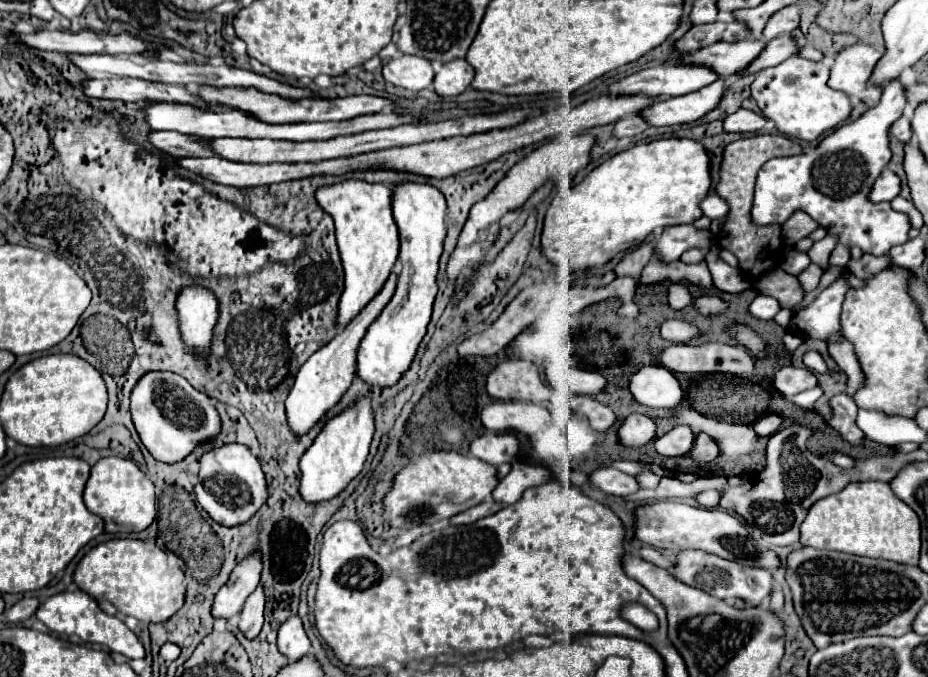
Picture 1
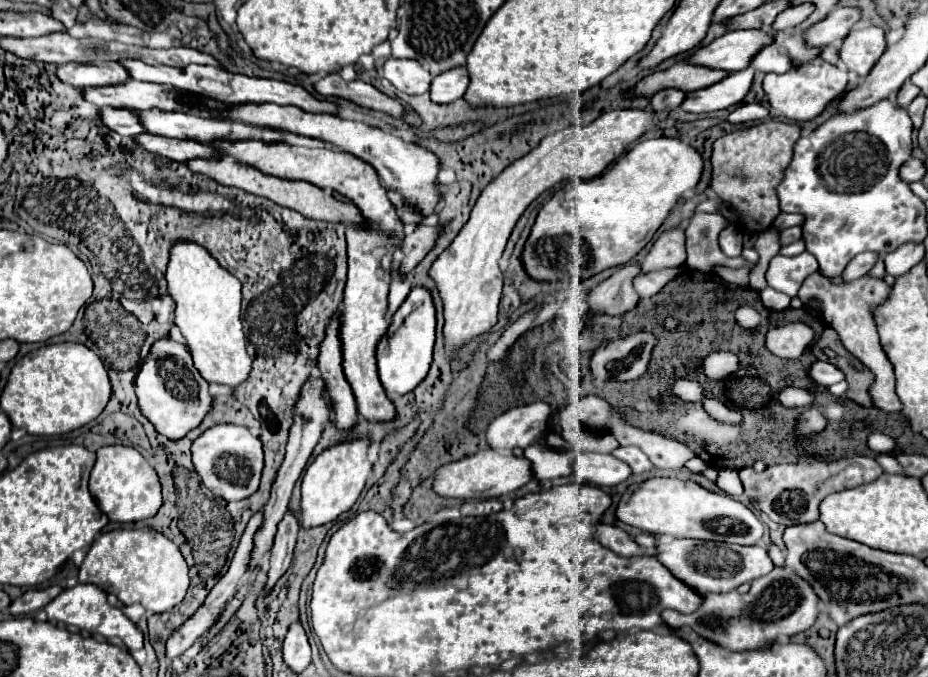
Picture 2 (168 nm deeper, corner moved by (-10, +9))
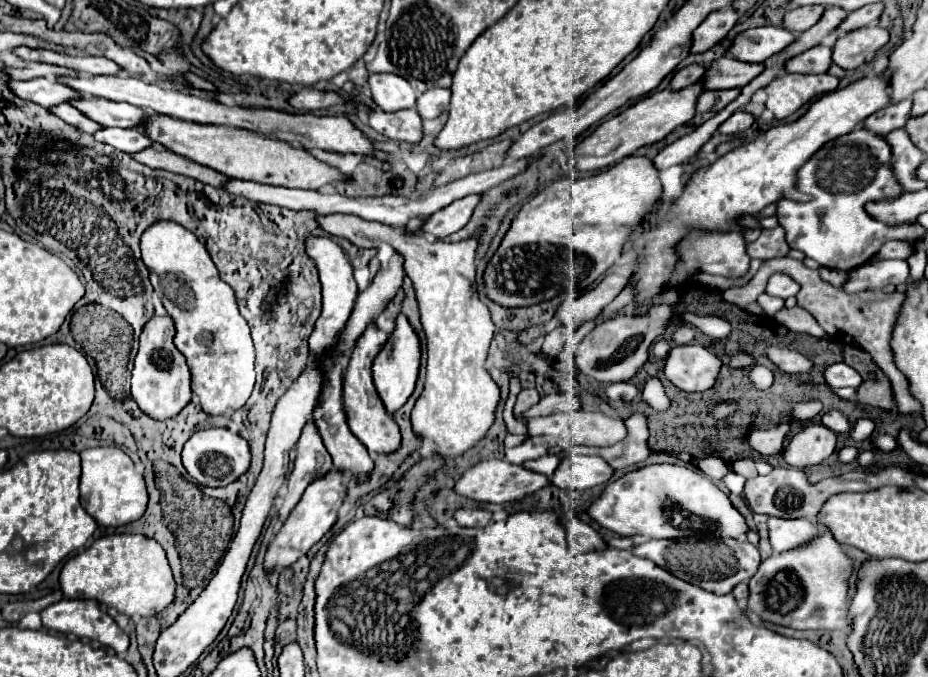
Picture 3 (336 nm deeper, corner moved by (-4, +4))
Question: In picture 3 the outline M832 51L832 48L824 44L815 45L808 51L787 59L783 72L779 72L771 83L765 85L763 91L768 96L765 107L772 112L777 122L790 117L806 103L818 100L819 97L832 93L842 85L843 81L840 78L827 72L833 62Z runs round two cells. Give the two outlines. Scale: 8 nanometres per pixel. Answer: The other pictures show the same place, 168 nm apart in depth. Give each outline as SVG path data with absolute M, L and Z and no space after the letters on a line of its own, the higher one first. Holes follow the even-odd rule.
M815 45L808 51L804 51L787 59L784 64L785 73L800 73L800 74L819 74L828 71L828 68L833 62L833 49L826 45Z
M779 72L763 89L768 96L765 107L779 122L796 113L806 103L832 93L842 83L840 78L828 72L819 74Z

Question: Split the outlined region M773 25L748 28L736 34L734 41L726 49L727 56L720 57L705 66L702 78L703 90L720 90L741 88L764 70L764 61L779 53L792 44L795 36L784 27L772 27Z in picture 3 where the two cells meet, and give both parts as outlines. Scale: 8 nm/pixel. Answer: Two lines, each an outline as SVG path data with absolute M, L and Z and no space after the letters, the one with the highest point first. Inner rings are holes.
M773 25L748 28L736 34L726 49L731 58L751 64L764 64L766 59L792 44L795 36L784 27Z
M727 55L705 66L703 90L741 88L764 70L763 64L744 63Z

